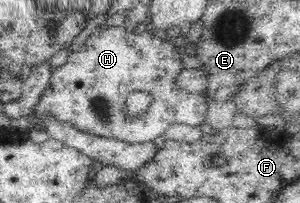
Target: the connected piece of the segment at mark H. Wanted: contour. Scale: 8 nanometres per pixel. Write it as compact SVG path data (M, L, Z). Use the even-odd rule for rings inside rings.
M123 26L98 28L86 38L86 42L76 52L68 55L66 64L52 70L45 92L33 108L33 113L37 116L35 120L53 116L56 120L69 122L78 130L89 132L94 136L115 138L130 144L153 142L155 138L165 134L165 130L172 124L202 126L206 123L208 100L204 95L188 93L176 85L175 78L182 69L184 68L180 63L176 46L170 44L166 36L160 37L158 32L151 28L143 28L137 32L128 32ZM137 91L152 94L152 104L146 113L132 122L126 120L126 98Z

